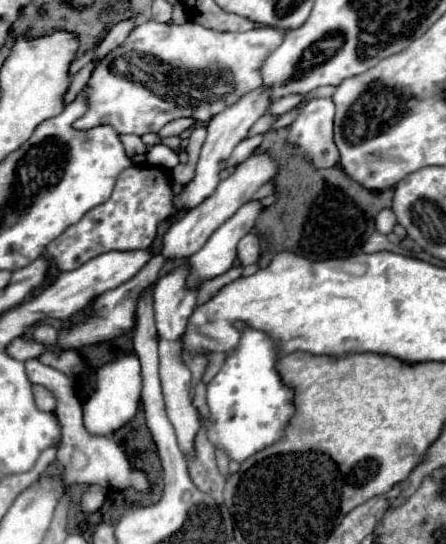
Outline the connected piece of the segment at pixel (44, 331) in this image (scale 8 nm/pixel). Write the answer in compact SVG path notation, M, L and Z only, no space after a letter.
M39 323L39 325L33 327L31 333L33 333L33 339L37 339L39 343L45 343L47 347L53 347L53 351L59 353L59 351L55 349L55 345L57 345L57 329L53 329L51 325Z

